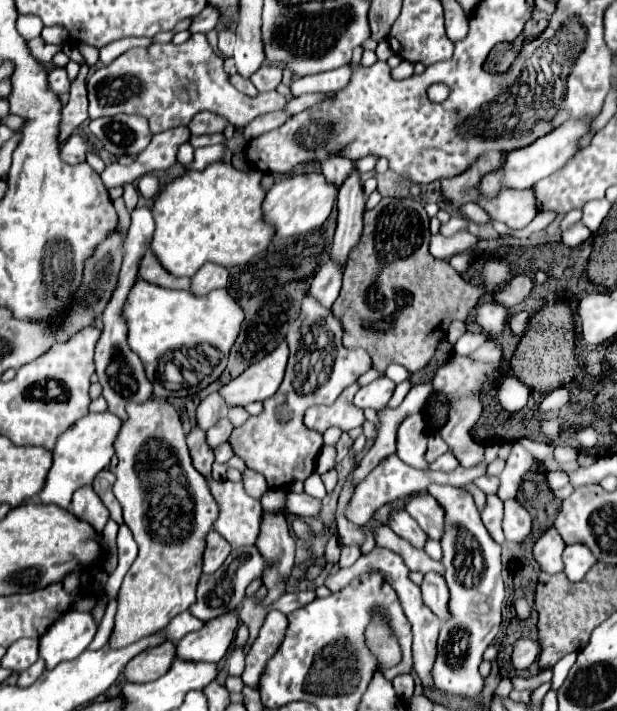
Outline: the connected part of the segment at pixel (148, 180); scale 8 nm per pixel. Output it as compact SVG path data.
M148 174L148 176L142 176L140 178L140 184L138 184L138 190L140 194L146 198L146 200L152 200L156 194L158 194L158 178Z

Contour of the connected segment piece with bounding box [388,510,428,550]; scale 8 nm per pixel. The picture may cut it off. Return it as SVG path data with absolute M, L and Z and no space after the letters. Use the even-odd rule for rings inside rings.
M400 510L400 512L394 512L392 516L390 516L390 524L388 524L400 538L404 538L404 540L408 540L412 546L416 546L418 550L424 550L424 544L426 544L426 534L422 532L422 528L414 522L414 518L408 514L408 512L404 512L404 510Z

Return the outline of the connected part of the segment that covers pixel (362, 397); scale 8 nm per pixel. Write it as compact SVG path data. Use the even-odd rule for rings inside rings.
M378 378L366 386L362 386L356 396L354 396L354 406L366 410L366 408L372 408L372 410L382 410L388 400L392 398L392 392L394 392L396 384L390 380L390 378Z

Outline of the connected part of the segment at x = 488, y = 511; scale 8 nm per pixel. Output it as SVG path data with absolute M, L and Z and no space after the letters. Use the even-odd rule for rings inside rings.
M496 494L488 496L486 508L480 512L482 514L482 522L486 526L486 530L490 532L490 536L498 542L504 544L504 534L502 534L502 518L504 518L504 506L502 500Z

